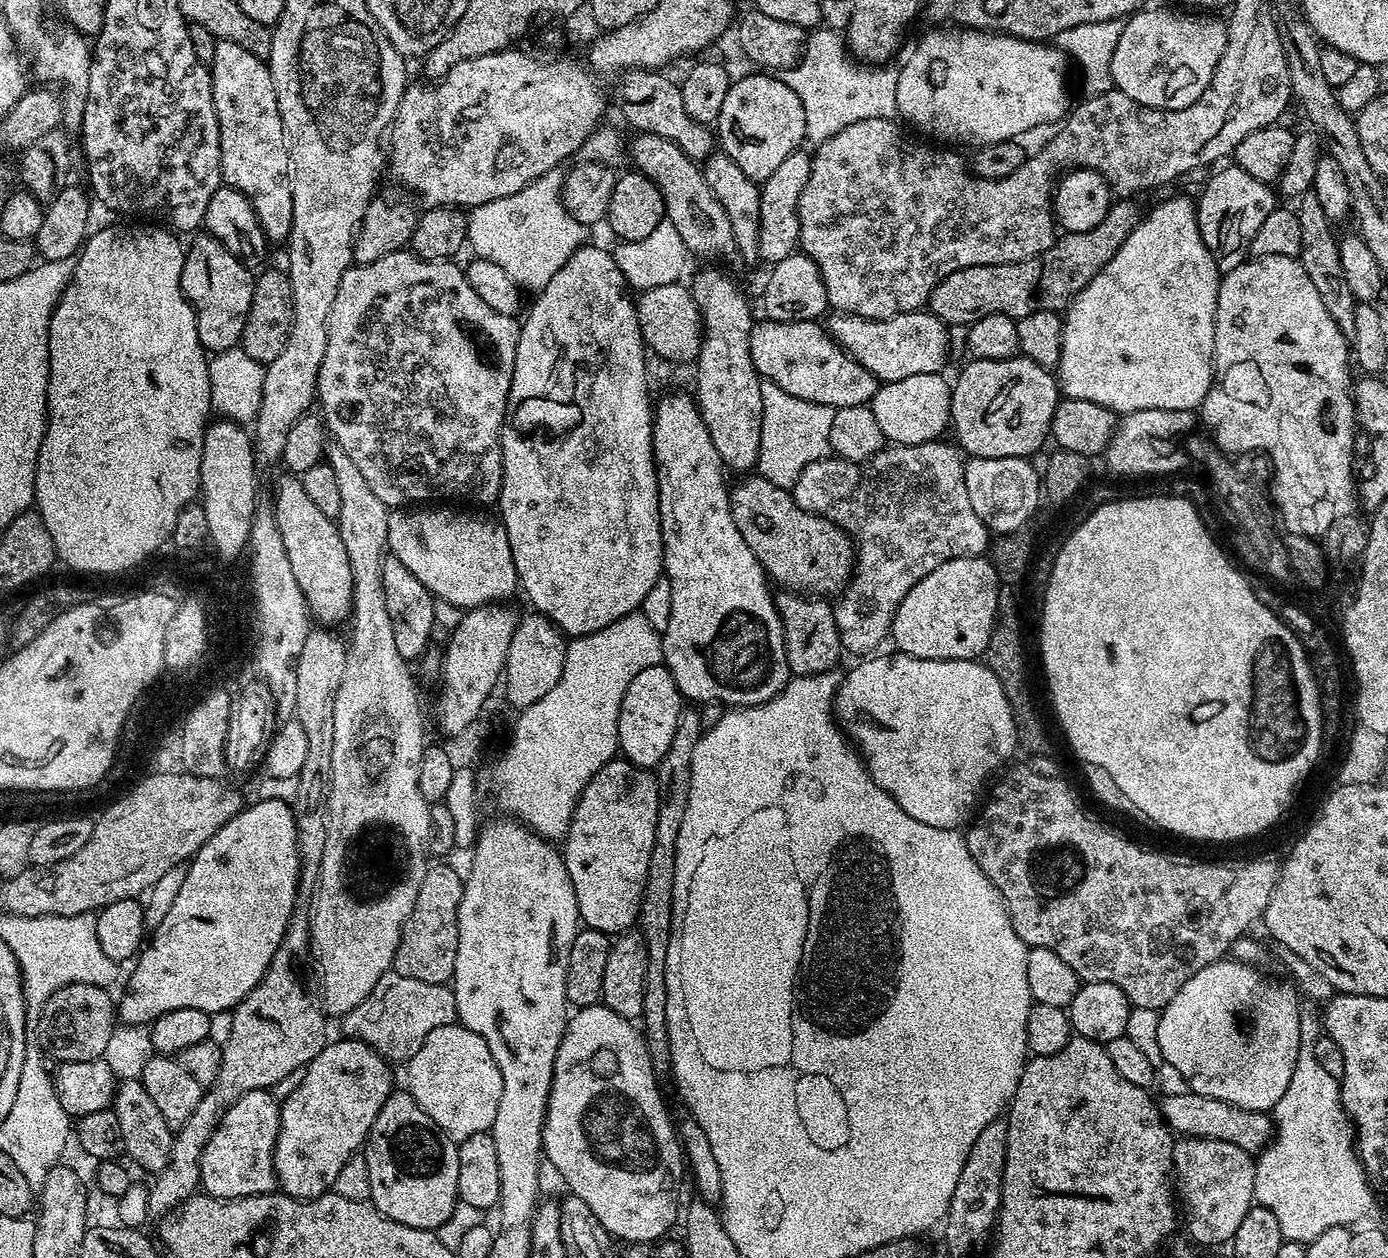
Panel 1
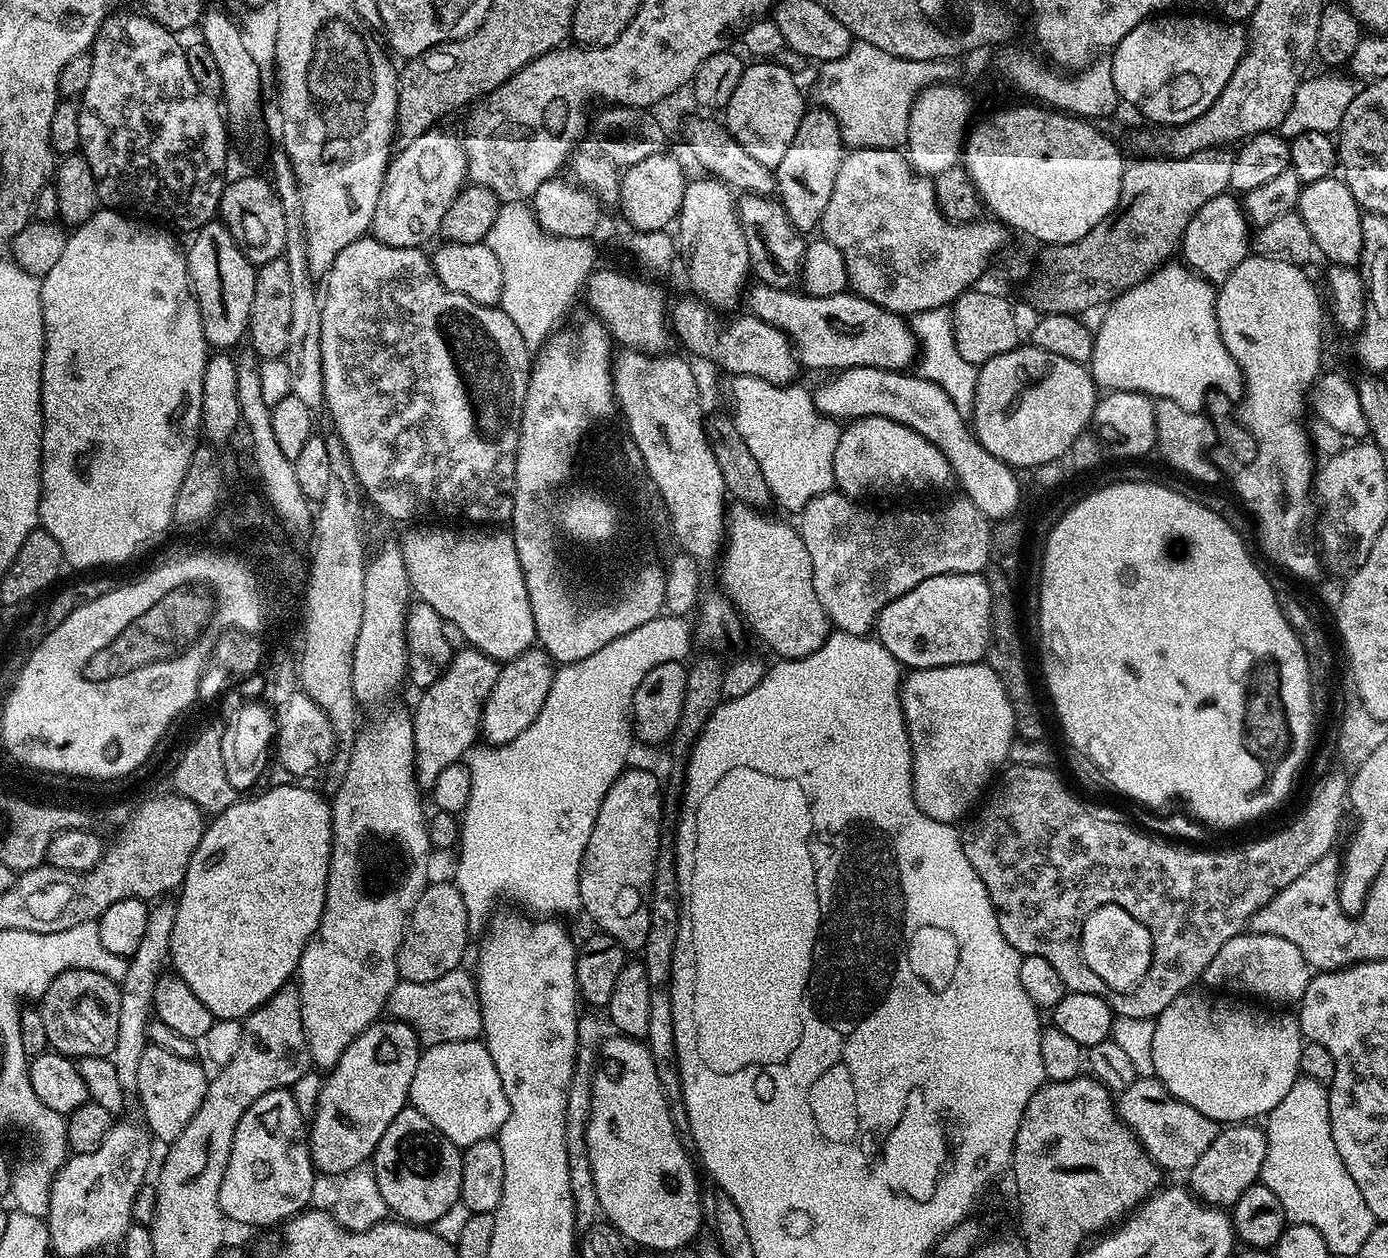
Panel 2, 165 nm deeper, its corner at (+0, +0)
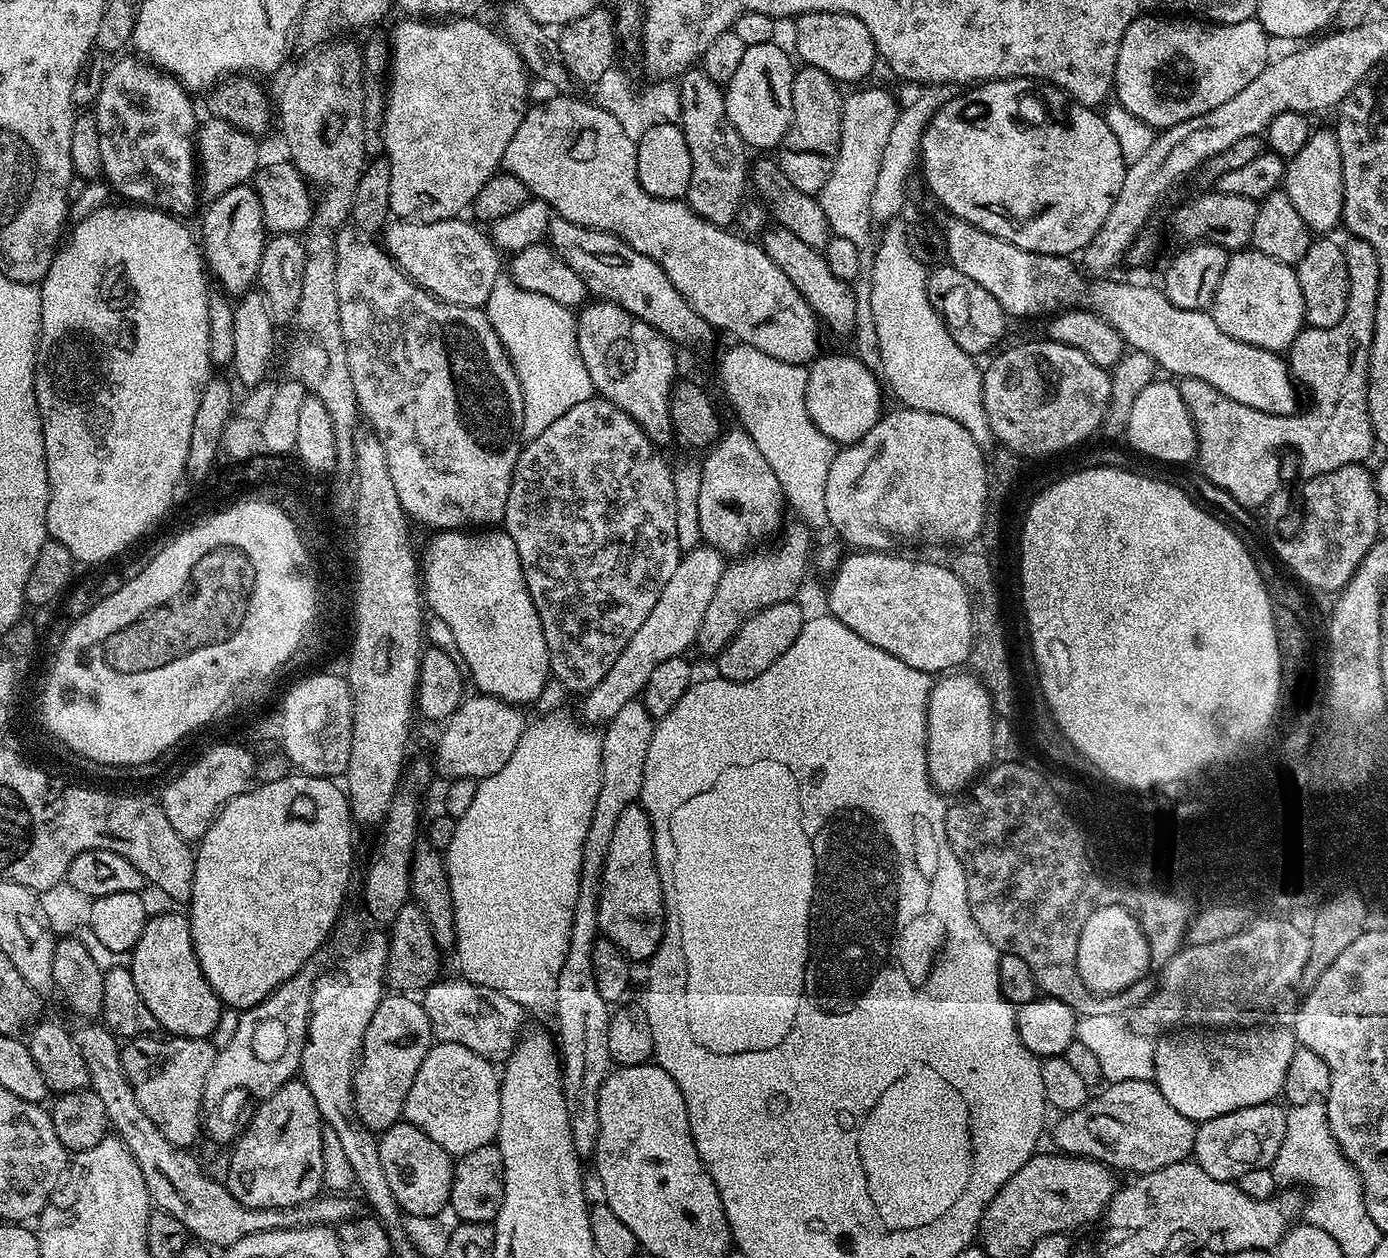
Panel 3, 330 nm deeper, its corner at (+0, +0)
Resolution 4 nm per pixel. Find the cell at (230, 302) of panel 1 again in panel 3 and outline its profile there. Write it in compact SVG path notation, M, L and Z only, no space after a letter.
M239 184L237 188L226 190L217 200L207 205L208 213L204 216L204 240L202 236L202 255L211 279L216 280L229 297L239 298L257 283L262 262L262 250L266 239L266 229L262 218L262 206L255 187Z

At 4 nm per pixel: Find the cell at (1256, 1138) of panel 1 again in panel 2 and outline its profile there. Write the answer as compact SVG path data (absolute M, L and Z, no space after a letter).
M1137 1078L1118 1096L1118 1115L1140 1140L1144 1151L1162 1170L1172 1172L1191 1170L1194 1162L1206 1154L1210 1142L1222 1131L1221 1125L1211 1120L1202 1110L1194 1110L1186 1102L1174 1098L1170 1090L1155 1078Z

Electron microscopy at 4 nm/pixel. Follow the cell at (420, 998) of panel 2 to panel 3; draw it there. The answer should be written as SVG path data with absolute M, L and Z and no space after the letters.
M437 979L435 984L425 988L422 993L426 1018L430 1018L432 1035L439 1043L461 1044L466 1046L466 1050L474 1050L474 1054L487 1060L490 1060L492 1044L516 1044L526 1028L526 1010L518 1009L504 996L485 991L482 986L472 984L469 980L444 979Z

